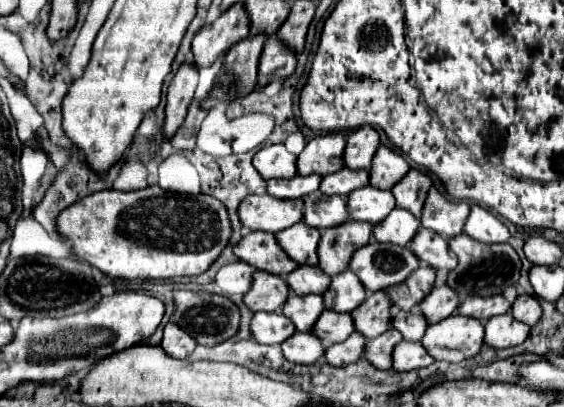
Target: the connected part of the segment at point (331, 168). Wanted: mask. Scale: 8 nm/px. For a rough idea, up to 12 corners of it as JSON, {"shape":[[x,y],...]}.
{"shape":[[345,135],[311,139],[297,157],[297,173],[343,169]]}

